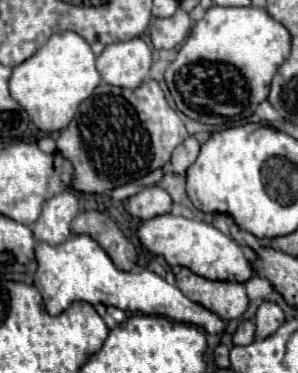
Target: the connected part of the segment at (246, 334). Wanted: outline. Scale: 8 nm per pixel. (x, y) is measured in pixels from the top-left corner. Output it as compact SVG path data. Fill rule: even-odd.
M243 320L243 322L237 326L235 334L233 334L233 344L237 344L237 346L249 344L249 342L253 342L253 338L255 338L253 334L255 334L255 324L253 324L251 320Z

